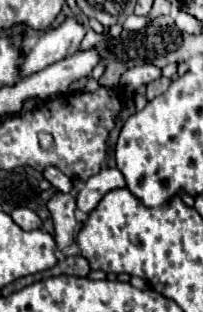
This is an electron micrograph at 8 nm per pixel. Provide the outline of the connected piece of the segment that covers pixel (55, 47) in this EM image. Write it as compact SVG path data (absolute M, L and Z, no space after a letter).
M76 17L66 19L62 25L48 29L36 43L36 47L26 55L22 63L22 75L36 73L80 49L80 43L86 35L88 27L80 23Z

